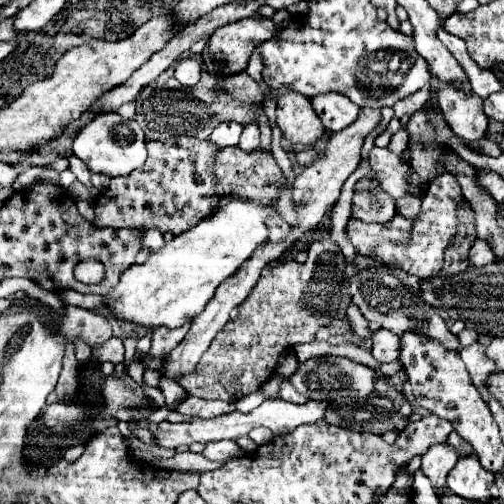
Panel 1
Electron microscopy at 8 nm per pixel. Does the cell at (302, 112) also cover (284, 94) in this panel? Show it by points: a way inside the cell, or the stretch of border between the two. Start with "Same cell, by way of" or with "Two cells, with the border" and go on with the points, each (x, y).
Same cell, by way of (297, 100)

